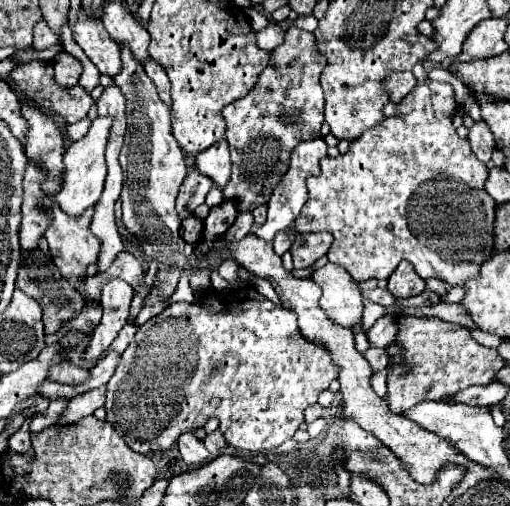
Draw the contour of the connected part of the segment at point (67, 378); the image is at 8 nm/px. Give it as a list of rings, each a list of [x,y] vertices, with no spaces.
[[[68,361],[60,363],[58,367],[52,367],[50,375],[48,375],[50,381],[58,381],[58,383],[66,383],[66,385],[84,383],[88,377],[90,377],[90,371],[86,371],[86,369],[78,367],[78,365],[72,365]]]

